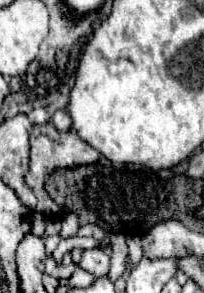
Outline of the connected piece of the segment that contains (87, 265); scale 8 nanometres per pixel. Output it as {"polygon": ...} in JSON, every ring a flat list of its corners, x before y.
{"polygon":[[101,248,85,250,79,260,79,268,87,270,93,276,105,276,109,272,109,256]]}

